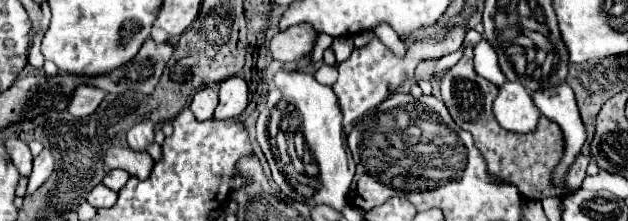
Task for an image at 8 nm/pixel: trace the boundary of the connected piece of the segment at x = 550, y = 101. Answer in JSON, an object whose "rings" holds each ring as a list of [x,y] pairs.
{"rings":[[[565,82],[555,88],[531,92],[531,98],[543,116],[547,116],[549,120],[561,126],[563,136],[565,136],[565,154],[563,154],[561,164],[553,172],[553,180],[559,184],[563,182],[563,176],[567,168],[573,164],[575,156],[581,152],[581,146],[587,138],[585,126],[581,122],[573,90]]]}

